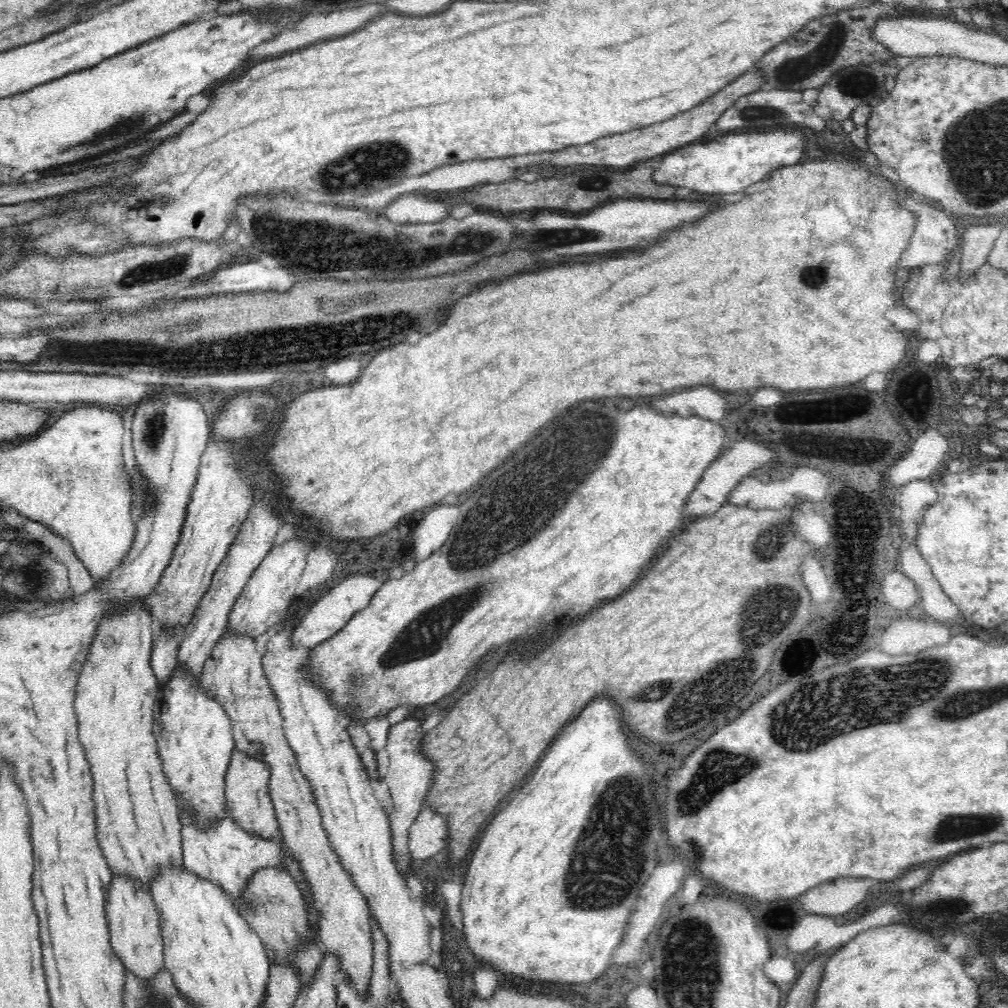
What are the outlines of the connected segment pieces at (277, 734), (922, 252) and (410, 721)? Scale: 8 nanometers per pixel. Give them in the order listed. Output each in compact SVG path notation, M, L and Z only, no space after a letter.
M226 632L224 636L220 638L218 644L214 645L212 648L212 652L210 652L210 656L206 658L206 662L204 664L203 673L201 674L201 687L205 688L205 692L209 692L209 695L226 711L226 714L229 716L230 722L232 723L232 734L236 743L235 748L237 748L240 752L245 752L248 756L253 756L256 760L261 760L265 762L270 769L271 776L270 776L270 784L268 785L269 788L269 795L272 799L274 810L278 819L278 823L281 828L281 836L284 842L284 845L289 848L291 853L291 858L293 858L300 867L302 874L305 878L305 883L309 888L311 894L311 908L317 912L317 916L319 919L317 920L317 928L319 935L319 945L321 945L325 952L329 952L333 954L337 960L339 960L339 970L340 975L348 977L350 979L350 983L354 985L354 989L358 991L358 994L362 999L365 998L364 994L368 994L369 992L369 985L370 980L372 977L372 960L374 960L374 953L373 953L373 946L372 943L372 927L370 927L370 914L371 910L369 909L367 899L364 898L364 895L358 890L358 887L352 882L350 875L345 871L345 868L342 866L342 863L339 861L339 858L336 856L336 853L331 850L329 845L329 840L322 826L322 817L320 809L316 804L316 801L313 797L312 787L310 783L306 781L306 777L300 772L299 766L297 765L296 755L294 752L291 751L290 745L285 737L285 732L283 729L283 716L281 715L281 710L279 709L277 703L277 695L273 693L273 688L270 686L269 680L267 679L266 673L264 672L263 667L263 656L258 653L256 649L256 639L252 639L248 636L240 636L240 637L226 637Z
M912 196L902 199L901 206L909 210L917 221L915 222L914 234L909 246L905 248L899 258L898 266L914 270L918 266L926 266L926 264L942 264L946 260L946 256L955 249L956 234L958 234L956 224L954 224L944 209L921 197Z
M409 713L400 722L396 722L390 732L388 732L387 745L388 752L388 769L384 782L388 785L390 797L393 802L392 813L388 816L389 825L392 833L392 844L394 853L394 863L397 864L398 871L406 876L412 872L412 858L409 851L409 828L416 820L418 813L421 811L425 802L427 792L432 782L433 763L425 757L421 749L421 740L425 734L422 733L422 723Z

